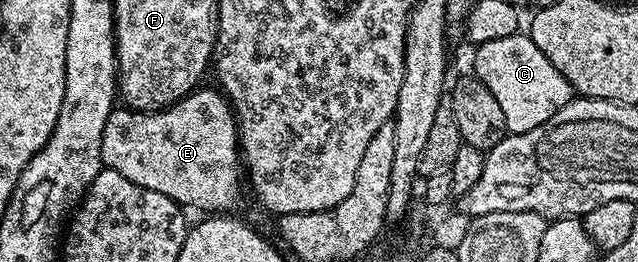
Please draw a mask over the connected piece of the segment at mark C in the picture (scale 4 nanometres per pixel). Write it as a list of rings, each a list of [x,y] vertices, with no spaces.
[[[517,33],[510,37],[498,37],[498,41],[486,41],[479,44],[475,51],[476,56],[472,59],[471,70],[476,78],[482,81],[482,85],[486,85],[490,93],[494,93],[502,114],[506,116],[506,129],[509,135],[521,135],[530,133],[530,129],[538,129],[538,125],[550,121],[550,117],[554,117],[558,109],[572,102],[574,92],[570,81],[566,81],[566,77],[562,77],[562,73],[558,73],[558,69],[550,65],[546,53],[542,53],[542,49],[534,45],[531,34]]]

